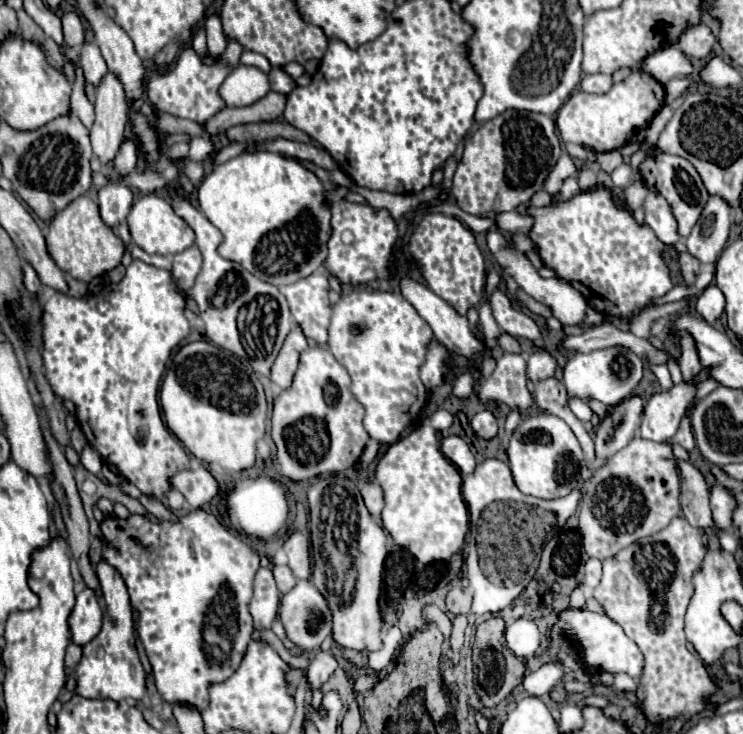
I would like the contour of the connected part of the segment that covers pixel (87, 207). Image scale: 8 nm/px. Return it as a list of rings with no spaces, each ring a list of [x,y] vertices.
[[[80,196],[72,200],[68,208],[56,212],[56,216],[52,216],[50,220],[48,234],[44,238],[46,238],[48,254],[52,256],[56,266],[64,274],[76,280],[84,280],[84,282],[90,282],[92,278],[102,276],[108,270],[116,268],[124,254],[122,240],[102,222],[96,202],[90,200],[88,196]]]

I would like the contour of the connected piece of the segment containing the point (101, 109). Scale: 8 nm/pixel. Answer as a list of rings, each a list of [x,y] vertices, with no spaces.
[[[108,72],[100,82],[94,108],[96,120],[90,128],[90,140],[94,154],[106,168],[108,160],[116,156],[116,148],[120,148],[120,140],[124,138],[124,130],[128,124],[128,104],[124,98],[124,90],[112,72]]]

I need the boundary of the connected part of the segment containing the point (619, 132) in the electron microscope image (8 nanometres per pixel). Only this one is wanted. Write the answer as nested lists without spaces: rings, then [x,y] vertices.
[[[634,68],[634,72],[626,80],[614,84],[606,94],[588,94],[582,90],[574,90],[568,102],[558,112],[556,128],[564,142],[574,142],[594,152],[616,150],[624,146],[636,130],[644,128],[652,120],[652,116],[662,108],[662,104],[662,84],[640,68]]]

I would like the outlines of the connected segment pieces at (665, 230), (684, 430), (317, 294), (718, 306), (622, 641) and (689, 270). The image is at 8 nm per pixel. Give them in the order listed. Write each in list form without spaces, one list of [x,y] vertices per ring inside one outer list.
[[[650,192],[644,200],[644,208],[646,208],[646,224],[656,232],[656,236],[668,246],[676,244],[680,240],[678,224],[664,196]]]
[[[682,418],[680,428],[678,428],[678,432],[676,432],[676,436],[674,436],[672,440],[674,440],[674,442],[678,442],[680,446],[684,446],[686,450],[692,450],[692,448],[694,448],[694,436],[692,436],[690,420],[688,420],[688,418]]]
[[[314,272],[282,290],[290,304],[292,318],[302,326],[306,338],[316,340],[320,346],[326,346],[328,342],[328,324],[332,316],[328,288],[328,278]]]
[[[712,284],[708,288],[704,288],[696,300],[696,312],[708,322],[712,324],[714,320],[718,320],[724,312],[724,306],[726,306],[726,300],[724,300],[724,294]]]
[[[564,608],[562,612],[558,612],[558,626],[560,626],[562,636],[568,638],[580,652],[580,662],[586,672],[590,674],[626,672],[634,680],[640,678],[642,666],[644,666],[642,652],[624,634],[620,624],[610,620],[606,614],[596,614],[596,612],[590,612],[588,608]]]
[[[684,252],[684,254],[680,254],[680,260],[678,262],[680,262],[682,276],[684,276],[684,284],[686,286],[692,286],[694,284],[694,278],[696,278],[696,274],[700,270],[700,260],[696,260],[692,254]]]

